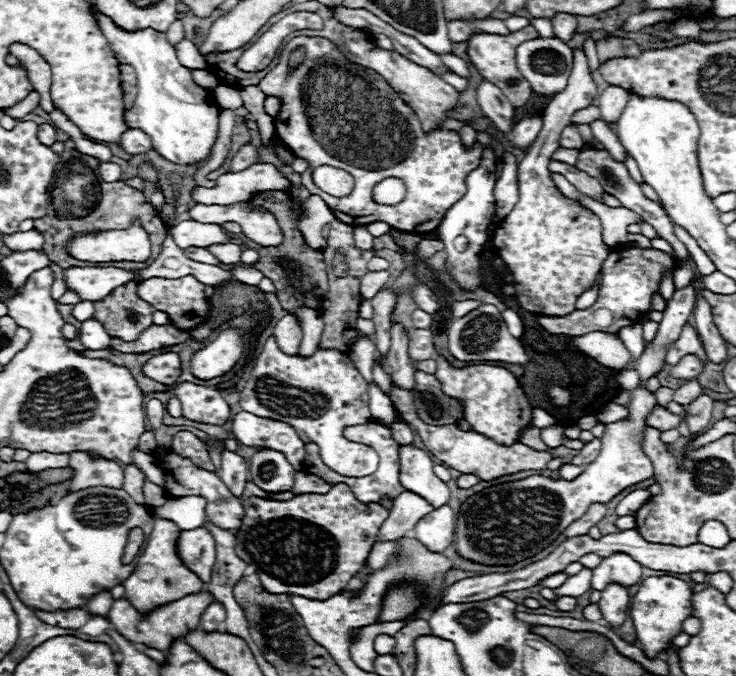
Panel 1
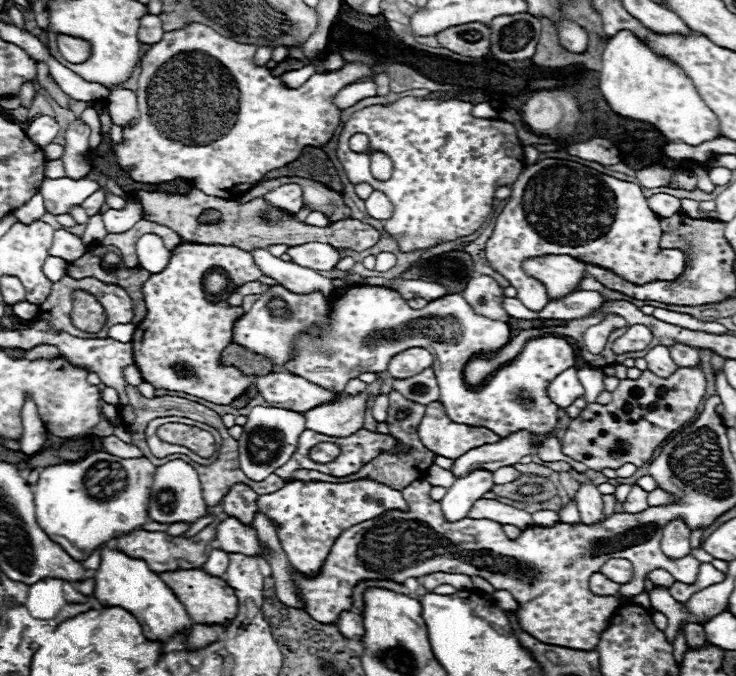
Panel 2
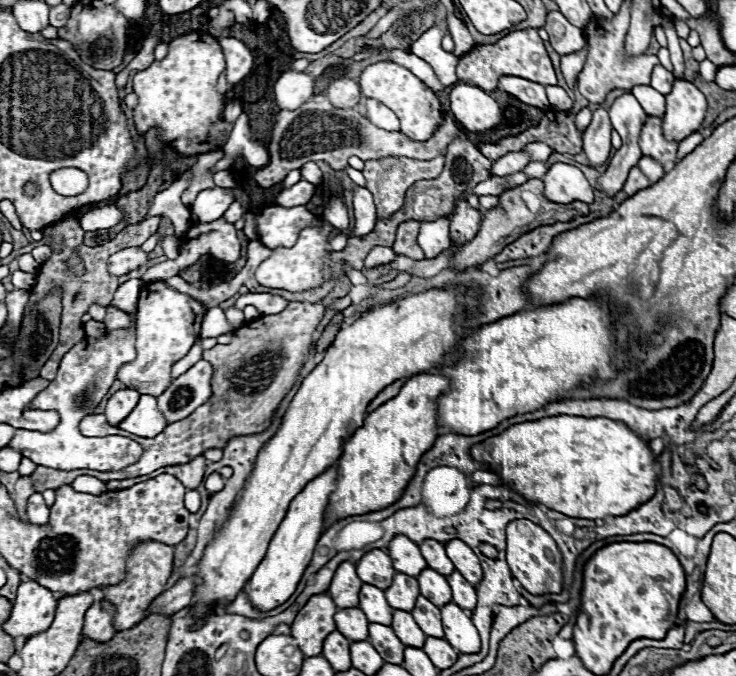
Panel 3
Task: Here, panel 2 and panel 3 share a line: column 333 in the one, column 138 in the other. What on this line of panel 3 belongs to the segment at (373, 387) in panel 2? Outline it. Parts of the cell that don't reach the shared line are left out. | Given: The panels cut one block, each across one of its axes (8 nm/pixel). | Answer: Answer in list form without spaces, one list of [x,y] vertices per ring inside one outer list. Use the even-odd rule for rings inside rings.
[[[142,394],[138,406],[118,424],[118,428],[132,432],[136,436],[142,436],[142,438],[154,438],[166,426],[168,424],[164,420],[164,416],[158,412],[156,398],[148,396],[148,394]]]

